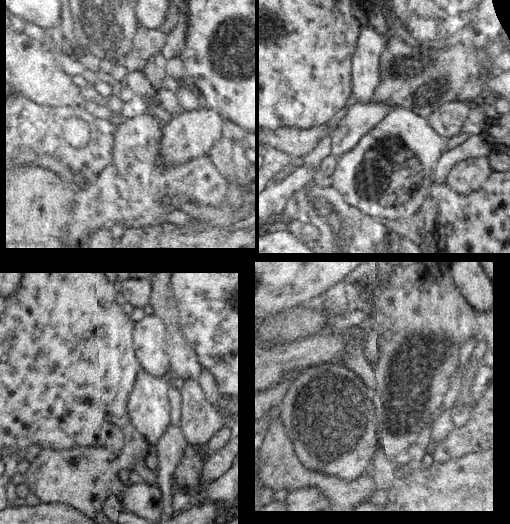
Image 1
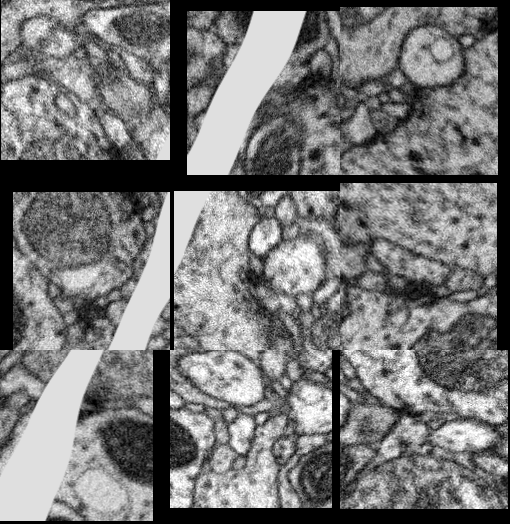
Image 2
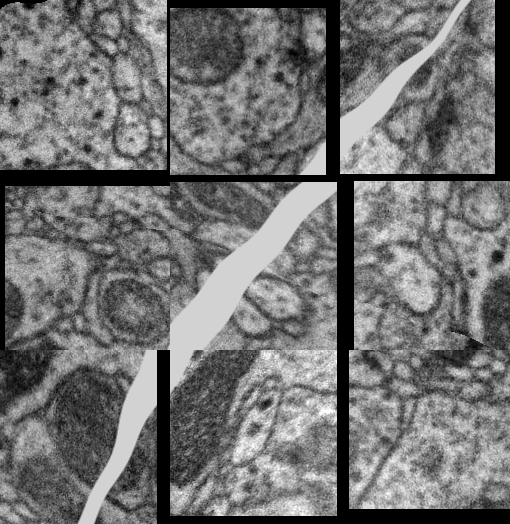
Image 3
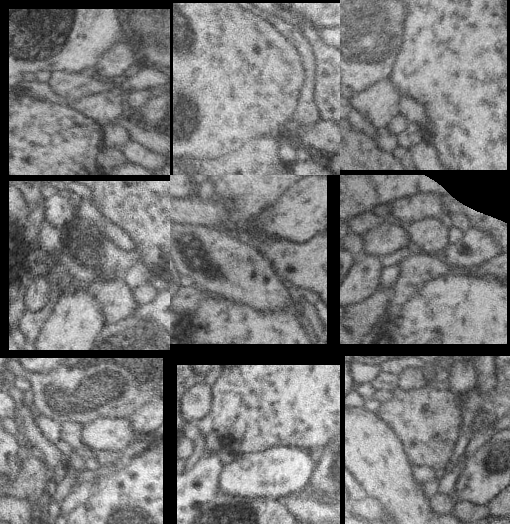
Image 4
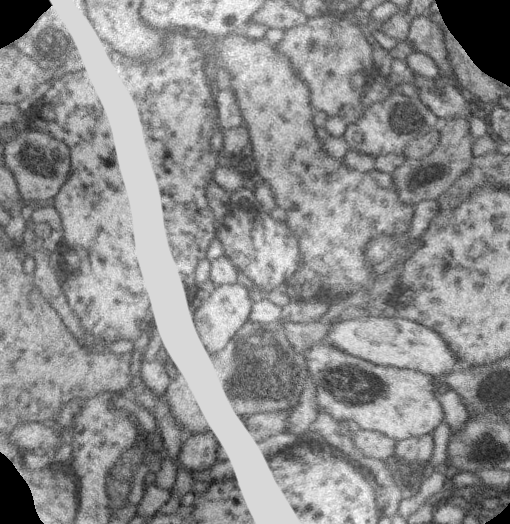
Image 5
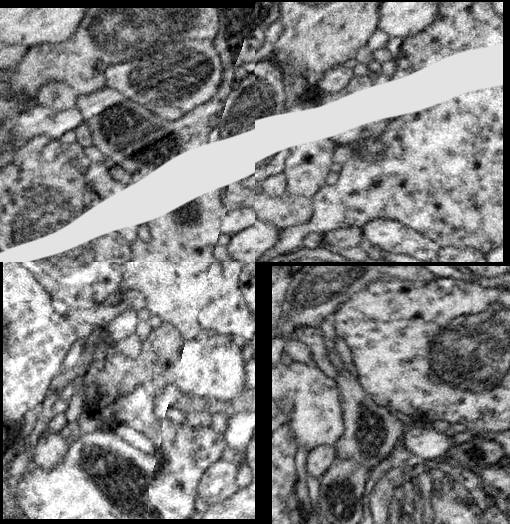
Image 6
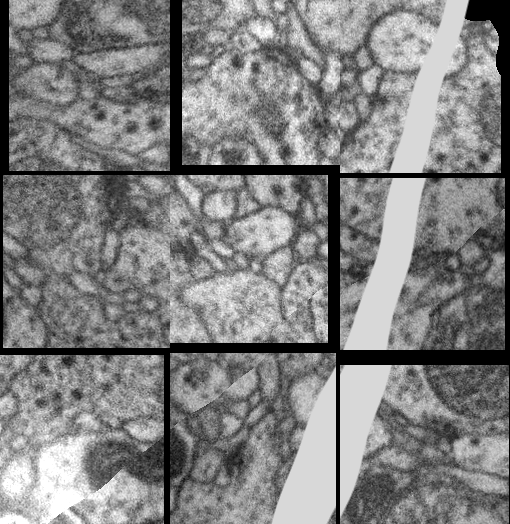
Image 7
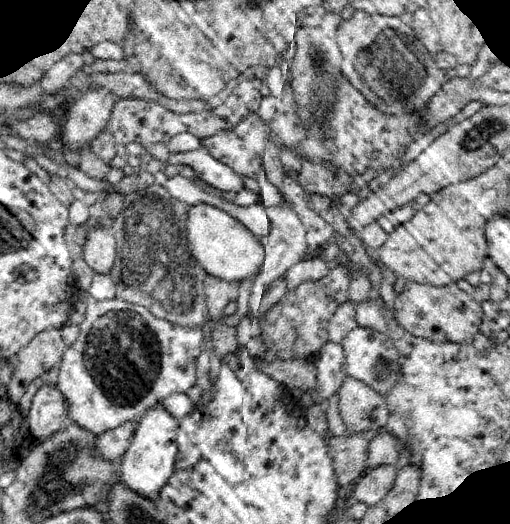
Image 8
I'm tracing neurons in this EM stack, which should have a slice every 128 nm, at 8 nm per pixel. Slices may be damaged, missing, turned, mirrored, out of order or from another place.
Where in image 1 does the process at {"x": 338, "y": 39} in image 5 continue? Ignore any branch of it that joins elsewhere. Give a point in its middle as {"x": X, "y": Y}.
{"x": 82, "y": 476}

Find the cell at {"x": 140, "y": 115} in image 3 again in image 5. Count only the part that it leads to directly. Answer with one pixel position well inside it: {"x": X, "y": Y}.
{"x": 388, "y": 128}

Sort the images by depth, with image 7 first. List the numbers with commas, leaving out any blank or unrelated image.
7, 2, 6, 3, 1, 8, 4, 5

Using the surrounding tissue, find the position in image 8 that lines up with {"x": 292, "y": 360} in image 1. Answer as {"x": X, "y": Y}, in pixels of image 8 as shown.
{"x": 440, "y": 118}

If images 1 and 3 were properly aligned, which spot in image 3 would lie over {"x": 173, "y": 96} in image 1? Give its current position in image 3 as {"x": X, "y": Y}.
{"x": 472, "y": 360}

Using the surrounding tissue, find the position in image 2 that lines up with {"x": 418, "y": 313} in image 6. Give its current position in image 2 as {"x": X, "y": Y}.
{"x": 398, "y": 338}

